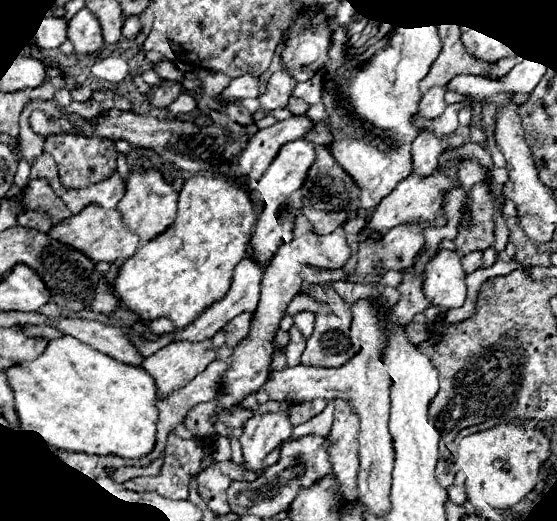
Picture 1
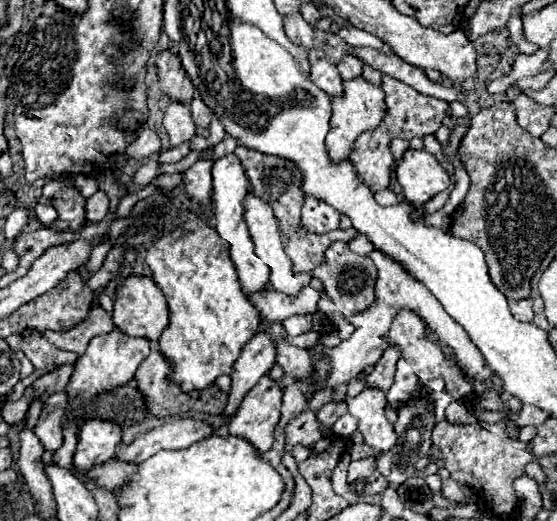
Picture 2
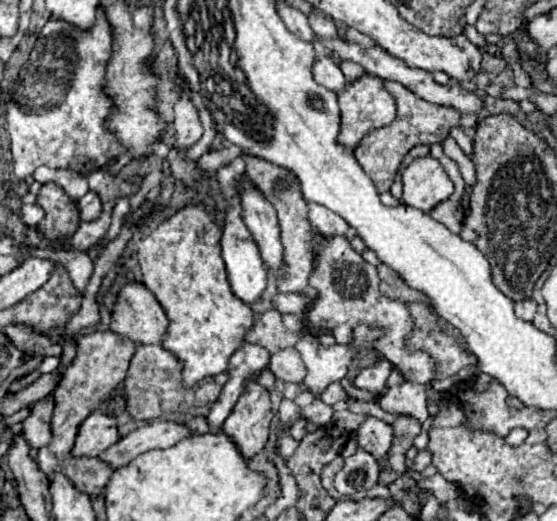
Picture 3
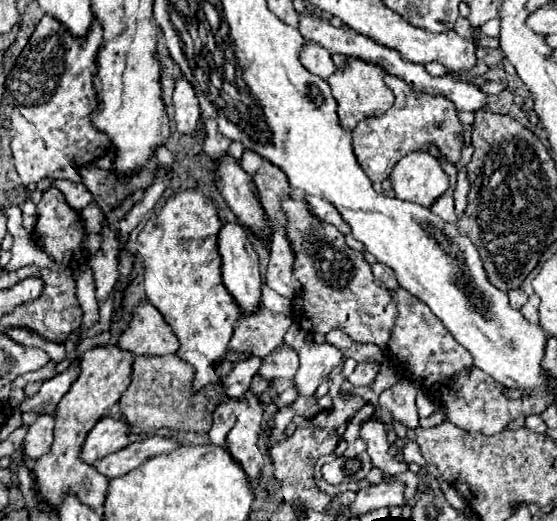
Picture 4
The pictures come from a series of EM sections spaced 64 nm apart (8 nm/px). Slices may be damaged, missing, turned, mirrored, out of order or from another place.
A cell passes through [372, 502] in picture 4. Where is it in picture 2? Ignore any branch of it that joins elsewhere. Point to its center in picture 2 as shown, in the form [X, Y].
[355, 520]

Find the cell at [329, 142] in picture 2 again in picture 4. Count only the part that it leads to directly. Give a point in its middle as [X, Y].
[359, 87]

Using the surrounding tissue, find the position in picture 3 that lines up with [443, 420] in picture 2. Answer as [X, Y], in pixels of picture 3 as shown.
[437, 416]

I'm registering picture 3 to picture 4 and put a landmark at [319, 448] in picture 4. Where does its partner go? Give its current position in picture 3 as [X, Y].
[325, 456]

